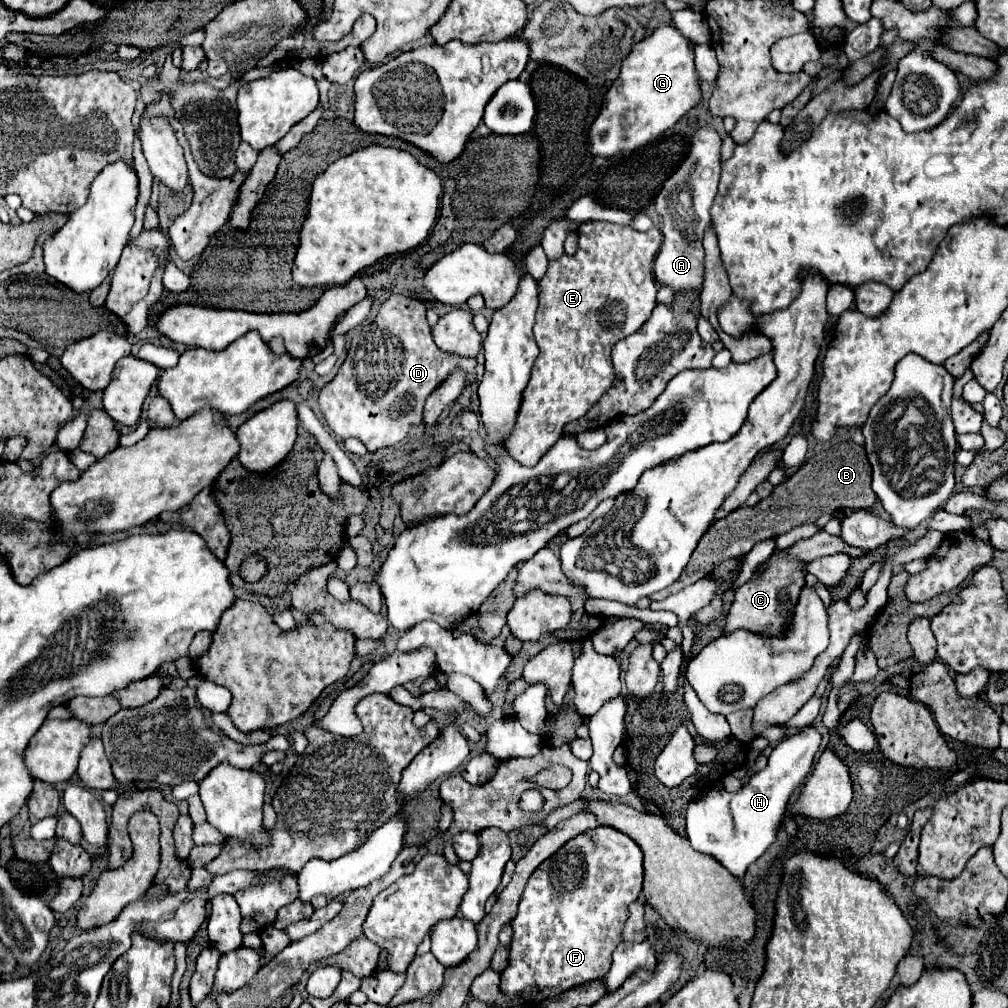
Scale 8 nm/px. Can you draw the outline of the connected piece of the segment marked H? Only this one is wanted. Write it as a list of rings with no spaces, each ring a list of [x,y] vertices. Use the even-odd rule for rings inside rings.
[[[805,726],[789,736],[769,756],[765,770],[753,774],[739,792],[709,790],[699,800],[687,806],[687,838],[697,852],[705,852],[719,860],[733,876],[741,878],[751,862],[755,862],[775,840],[785,818],[787,802],[793,792],[805,782],[813,758],[819,750],[821,734],[815,726]]]

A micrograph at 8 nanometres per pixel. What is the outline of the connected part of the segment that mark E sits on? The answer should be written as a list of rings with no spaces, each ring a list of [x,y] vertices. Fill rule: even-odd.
[[[585,222],[577,230],[579,250],[575,256],[563,254],[549,260],[547,274],[539,280],[539,310],[537,324],[533,328],[539,346],[531,380],[523,390],[521,408],[517,420],[503,440],[503,448],[523,466],[533,466],[541,456],[561,438],[567,422],[579,420],[599,398],[611,388],[615,372],[611,364],[611,348],[621,338],[637,332],[657,306],[657,280],[653,276],[653,260],[663,242],[663,234],[657,228],[639,232],[633,228],[617,226],[611,222]]]

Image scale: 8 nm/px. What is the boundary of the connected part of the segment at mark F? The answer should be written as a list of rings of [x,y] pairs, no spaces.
[[[597,826],[561,846],[533,876],[519,900],[517,918],[511,922],[513,942],[509,948],[509,966],[501,974],[501,990],[507,996],[519,994],[529,1004],[557,996],[577,984],[593,982],[607,974],[611,952],[621,942],[621,930],[627,920],[627,906],[639,898],[643,888],[643,852],[629,836],[615,828]]]

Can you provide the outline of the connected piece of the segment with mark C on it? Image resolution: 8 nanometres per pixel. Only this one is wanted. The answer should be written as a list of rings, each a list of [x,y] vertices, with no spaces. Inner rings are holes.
[[[777,552],[767,566],[769,568],[765,568],[761,576],[755,576],[745,586],[735,590],[735,600],[731,604],[731,610],[727,614],[727,622],[723,628],[725,634],[731,634],[735,630],[747,630],[753,634],[781,636],[789,630],[801,588],[805,584],[805,572],[803,572],[805,564],[797,560],[789,560],[781,556],[781,552]]]

